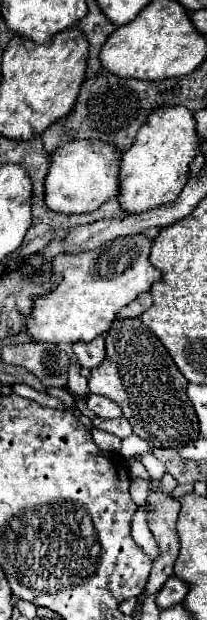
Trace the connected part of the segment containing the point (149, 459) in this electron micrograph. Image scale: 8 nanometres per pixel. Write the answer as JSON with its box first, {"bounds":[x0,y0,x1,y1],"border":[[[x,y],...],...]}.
{"bounds":[137,453,163,493],"border":[[[145,453],[145,455],[137,455],[137,459],[145,465],[149,477],[151,477],[151,485],[153,485],[153,493],[161,493],[161,477],[163,477],[163,463],[153,455],[153,453]]]}

